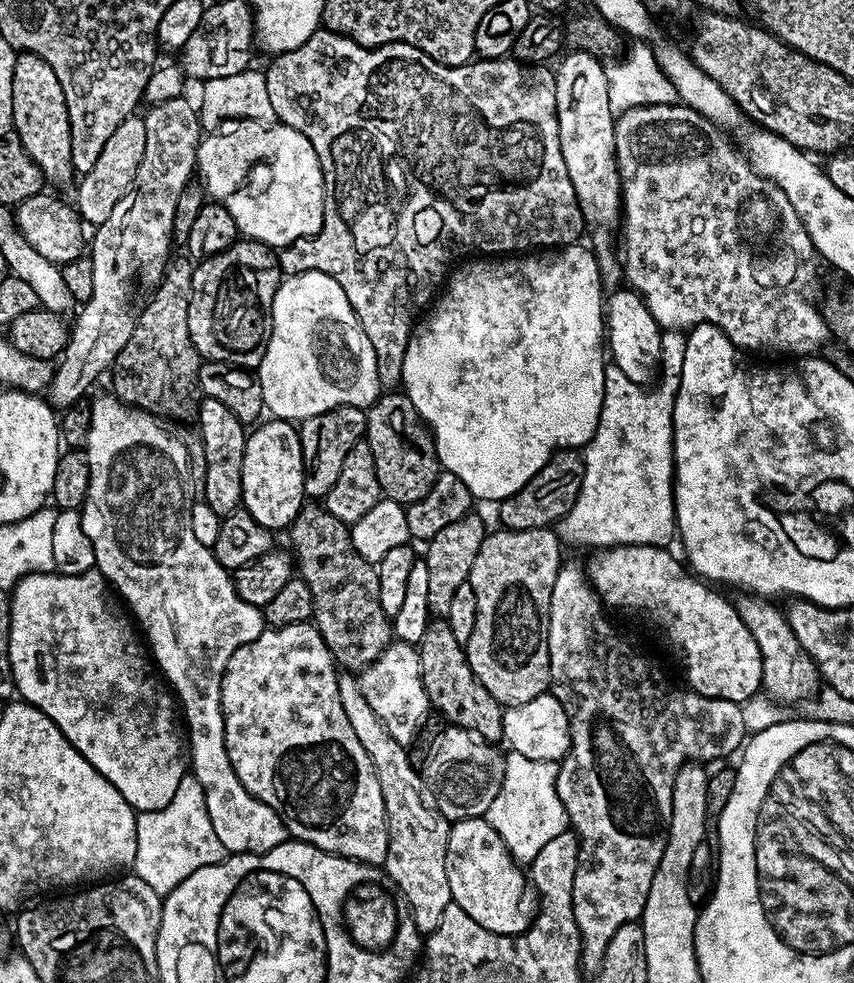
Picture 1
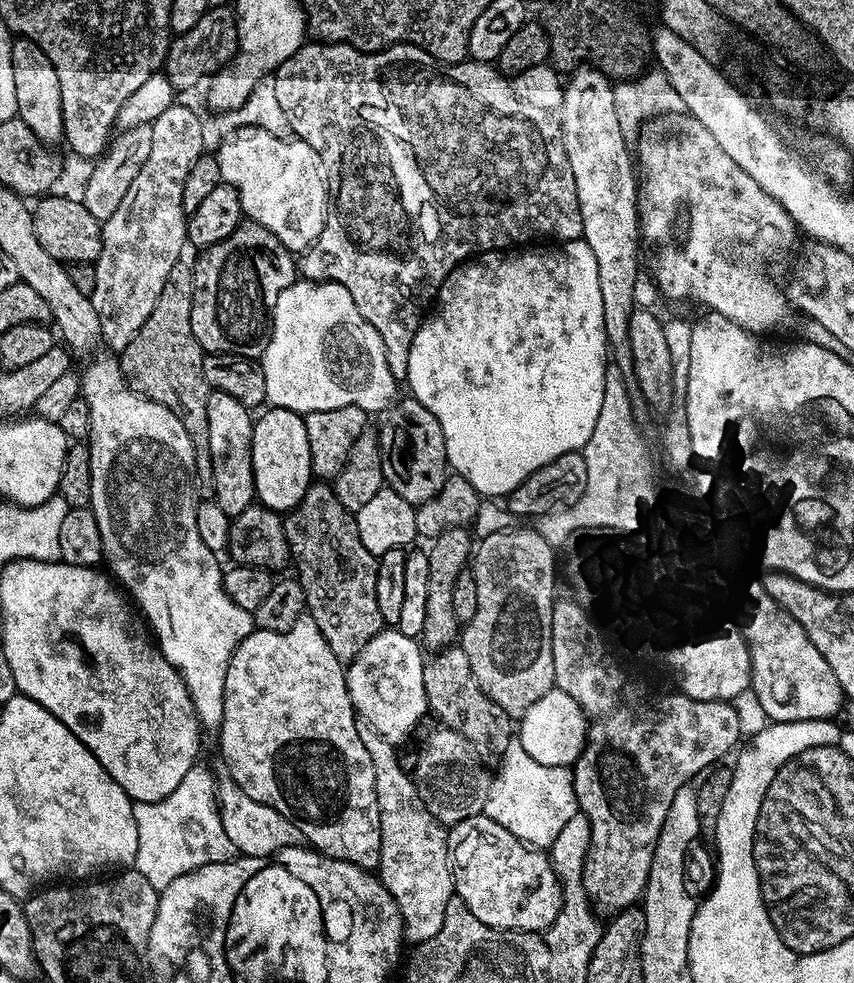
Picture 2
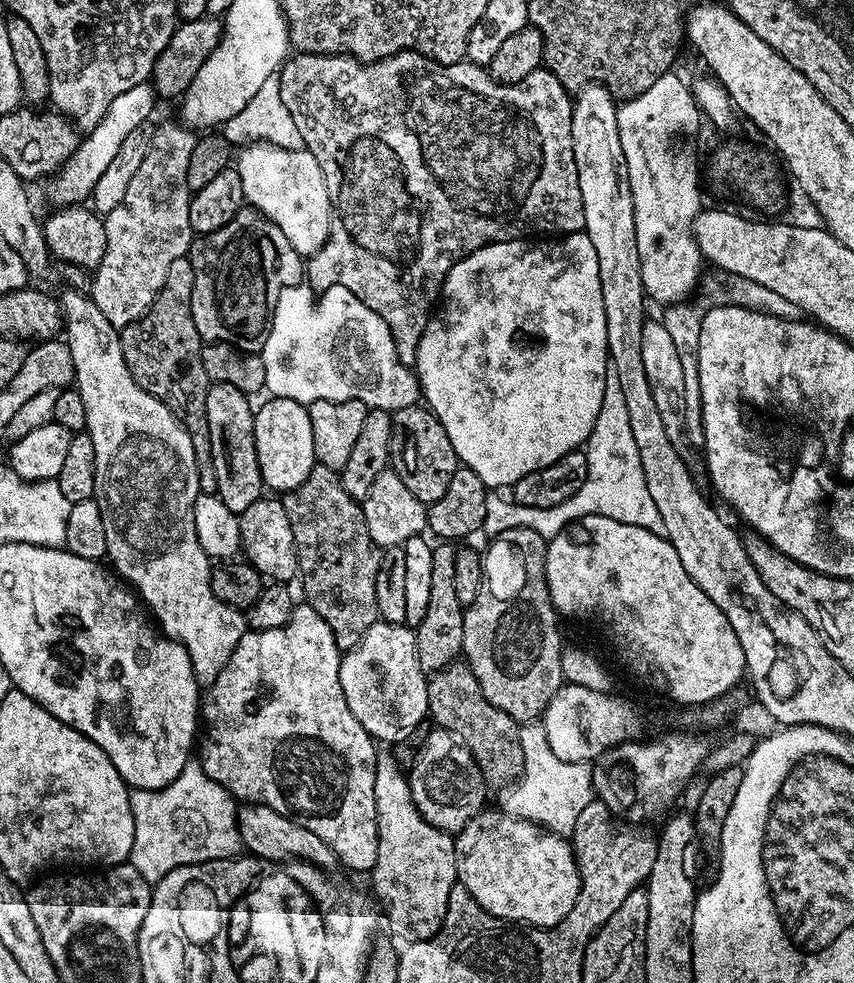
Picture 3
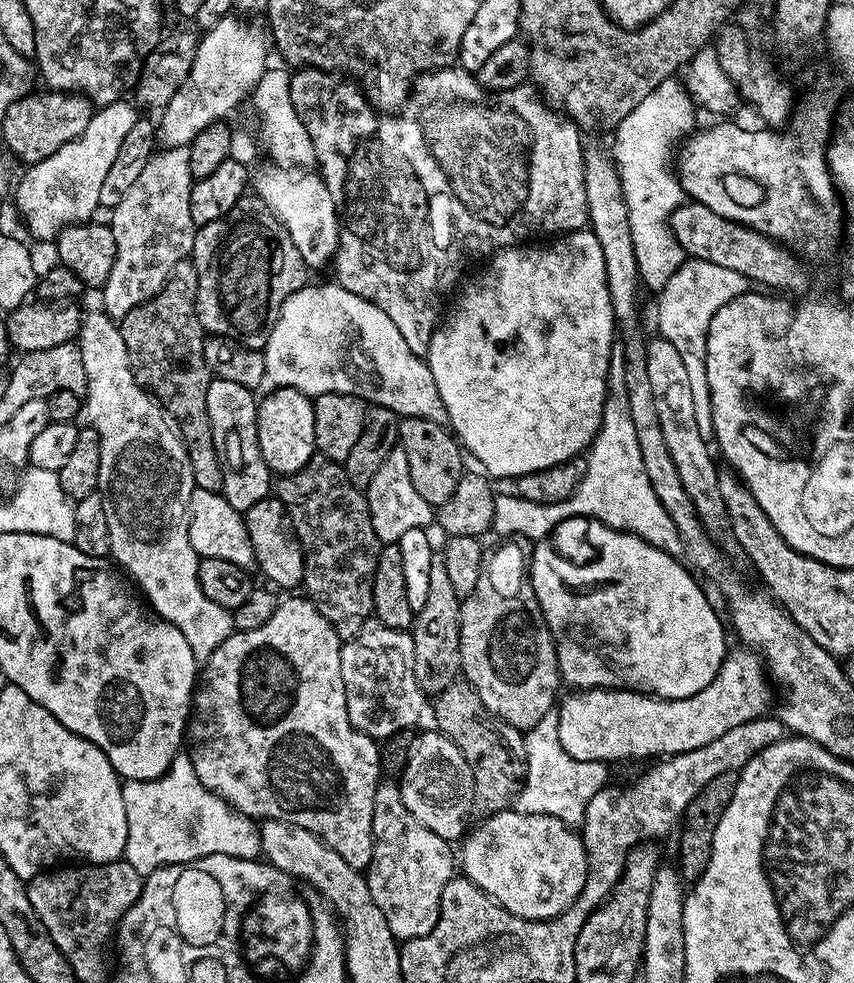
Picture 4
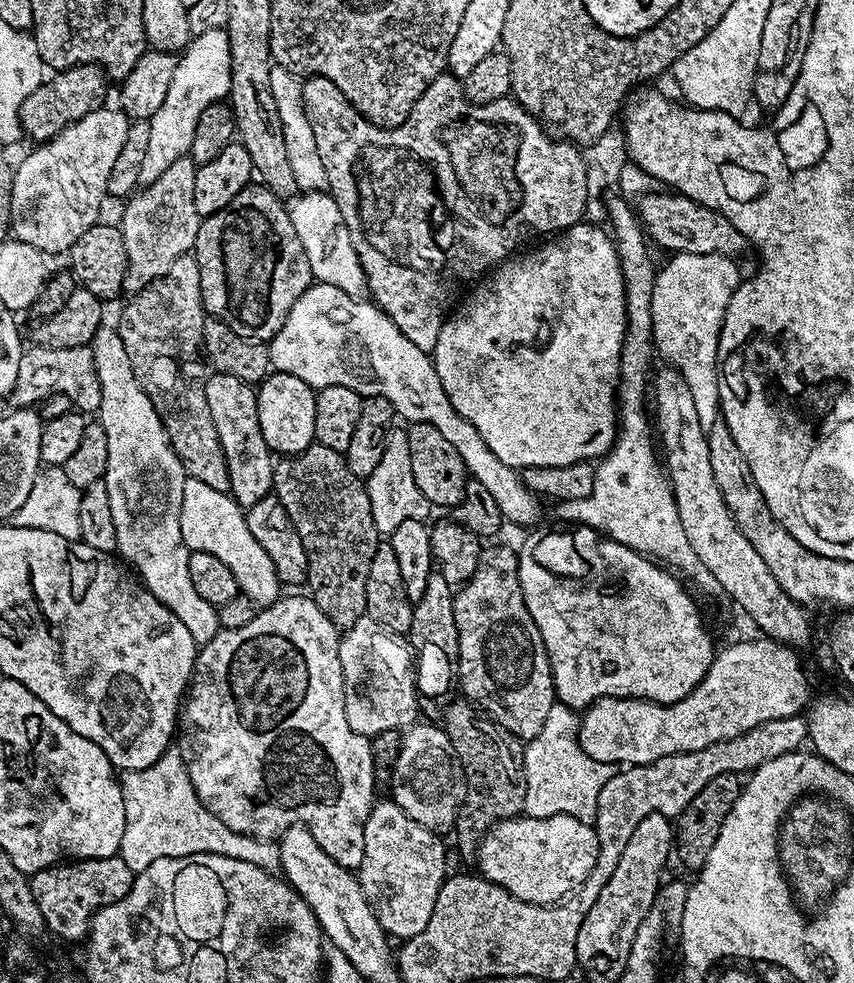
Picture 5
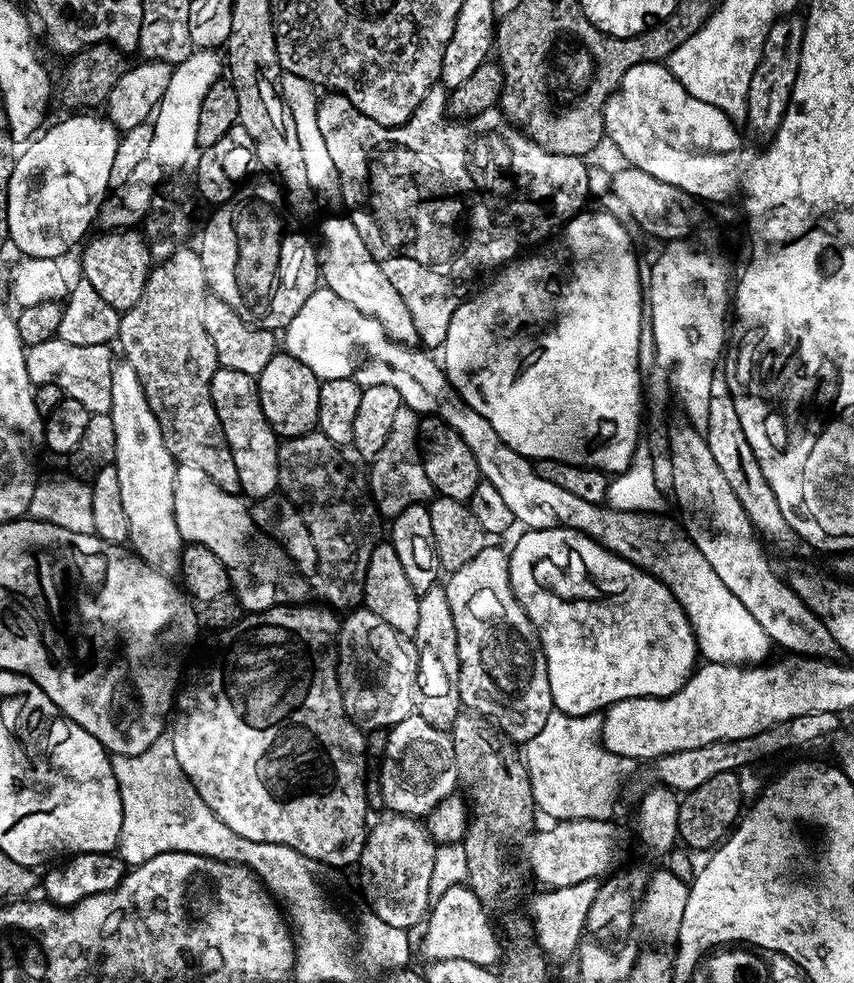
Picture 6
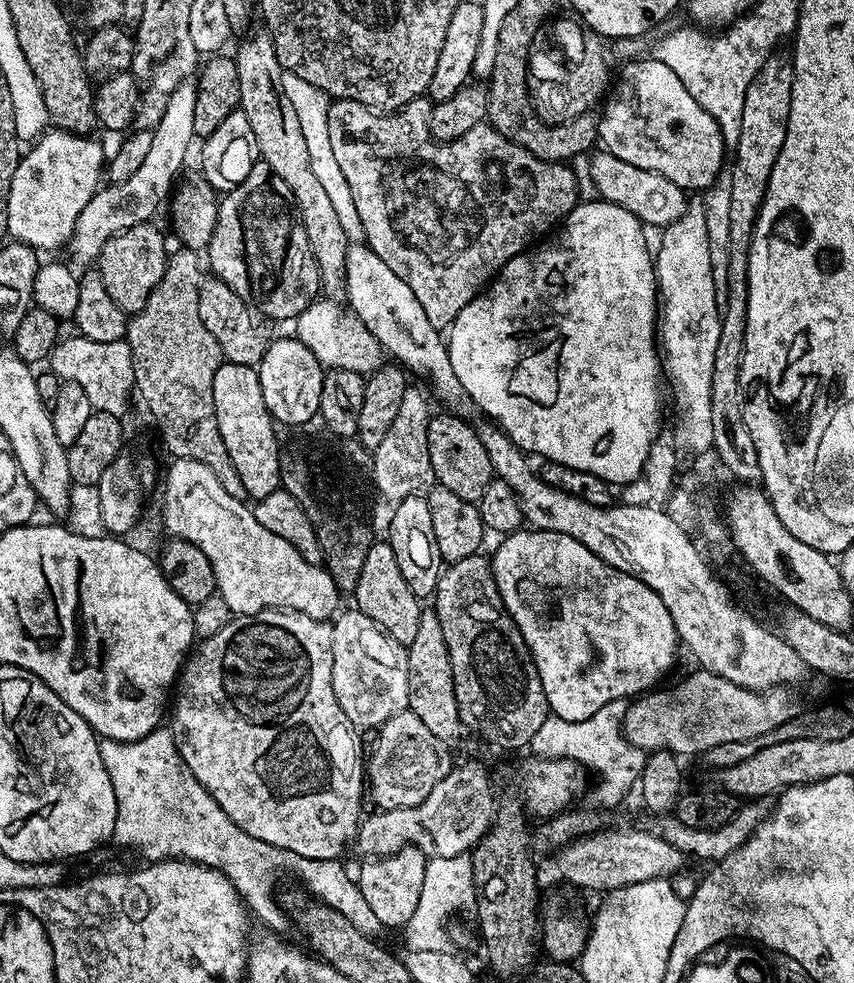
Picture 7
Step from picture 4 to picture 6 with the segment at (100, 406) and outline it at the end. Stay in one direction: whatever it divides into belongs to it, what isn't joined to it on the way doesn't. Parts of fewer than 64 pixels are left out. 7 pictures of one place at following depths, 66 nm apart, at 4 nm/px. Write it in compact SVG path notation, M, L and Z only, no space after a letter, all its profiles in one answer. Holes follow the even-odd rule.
M120 362L113 367L110 396L110 415L116 435L114 470L118 474L122 510L126 512L127 543L145 564L163 576L175 577L180 571L180 553L184 551L186 543L180 537L178 522L174 518L176 460L170 450L166 450L158 418L154 418L150 402L146 402L146 394L138 382L134 366Z

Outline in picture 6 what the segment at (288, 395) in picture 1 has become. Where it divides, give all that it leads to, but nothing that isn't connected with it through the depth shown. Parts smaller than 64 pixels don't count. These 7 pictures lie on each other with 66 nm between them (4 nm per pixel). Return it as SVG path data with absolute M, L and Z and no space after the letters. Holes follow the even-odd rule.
M326 286L317 287L316 292L310 294L310 298L306 298L302 310L298 310L298 314L294 314L287 328L283 329L282 348L287 355L301 360L322 382L346 378L359 384L361 389L379 384L394 386L394 390L398 390L403 407L413 408L417 414L423 414L428 418L437 416L445 424L451 426L464 439L472 456L478 462L481 477L487 484L494 486L494 490L502 494L506 506L510 506L510 514L517 525L524 524L520 526L528 530L546 530L547 528L578 530L589 536L591 540L598 541L602 547L610 550L614 555L658 577L682 606L692 627L692 637L696 639L696 651L707 663L759 666L771 657L768 655L774 651L774 645L766 634L766 630L762 630L762 626L758 626L757 620L754 619L754 614L750 614L750 610L746 610L746 606L742 606L742 602L738 602L738 598L734 598L734 594L726 590L726 585L723 584L722 578L718 578L718 574L714 574L710 562L702 558L700 551L692 545L692 541L677 525L676 529L672 524L651 524L648 521L651 519L647 515L636 512L613 512L607 506L585 502L575 494L569 494L568 491L562 490L562 486L554 486L554 482L546 482L546 478L542 478L536 472L533 461L527 456L510 450L510 446L506 446L502 438L498 438L494 426L490 426L490 422L486 422L486 418L482 418L482 414L475 412L461 396L457 396L456 389L452 387L444 374L443 367L437 361L435 364L428 357L431 355L427 351L392 340L374 317L362 314L362 310L338 298L338 294L334 294Z

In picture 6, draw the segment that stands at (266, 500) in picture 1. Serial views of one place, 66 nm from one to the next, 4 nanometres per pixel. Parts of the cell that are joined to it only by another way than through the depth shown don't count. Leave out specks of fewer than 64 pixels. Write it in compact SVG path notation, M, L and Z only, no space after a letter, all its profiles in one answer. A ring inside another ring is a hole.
M277 354L266 362L266 370L258 378L262 414L270 422L277 437L301 436L317 427L318 398L320 381L298 358L287 354Z

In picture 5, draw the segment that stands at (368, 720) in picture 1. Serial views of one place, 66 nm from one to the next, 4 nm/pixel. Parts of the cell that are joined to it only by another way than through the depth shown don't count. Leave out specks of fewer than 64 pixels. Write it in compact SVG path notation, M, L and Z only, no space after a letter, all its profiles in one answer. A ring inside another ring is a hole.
M391 798L377 799L364 827L364 857L358 879L382 930L403 942L426 930L438 890L444 885L444 844L439 835L410 818Z

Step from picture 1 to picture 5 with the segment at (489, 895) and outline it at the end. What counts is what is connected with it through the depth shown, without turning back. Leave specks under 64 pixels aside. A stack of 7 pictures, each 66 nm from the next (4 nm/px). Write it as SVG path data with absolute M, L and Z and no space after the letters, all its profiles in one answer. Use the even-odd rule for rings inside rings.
M521 814L515 820L502 820L495 824L484 835L478 849L479 871L484 879L491 884L497 884L519 900L528 904L549 905L563 901L565 897L577 888L588 884L588 876L594 870L596 859L600 853L600 842L596 837L596 829L591 823L585 822L579 816L547 816L534 818Z

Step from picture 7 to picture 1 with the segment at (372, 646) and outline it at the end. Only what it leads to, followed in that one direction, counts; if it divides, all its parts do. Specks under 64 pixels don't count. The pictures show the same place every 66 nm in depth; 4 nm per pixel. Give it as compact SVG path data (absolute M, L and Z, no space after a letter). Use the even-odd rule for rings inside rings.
M393 642L373 664L359 673L358 679L362 696L366 702L370 702L370 710L378 714L394 742L411 745L430 715L426 686L422 682L419 651L411 644Z

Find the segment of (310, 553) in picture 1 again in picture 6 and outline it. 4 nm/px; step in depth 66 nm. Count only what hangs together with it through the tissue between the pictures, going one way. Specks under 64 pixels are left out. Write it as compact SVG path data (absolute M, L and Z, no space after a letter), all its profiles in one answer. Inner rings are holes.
M318 430L289 437L280 444L278 450L278 482L279 491L302 514L302 522L306 522L306 530L314 542L314 551L318 554L314 579L321 598L329 604L325 605L332 610L355 610L364 602L366 566L370 566L370 554L374 554L374 546L381 539L382 517L372 498L369 477L351 468L340 452L343 451Z

